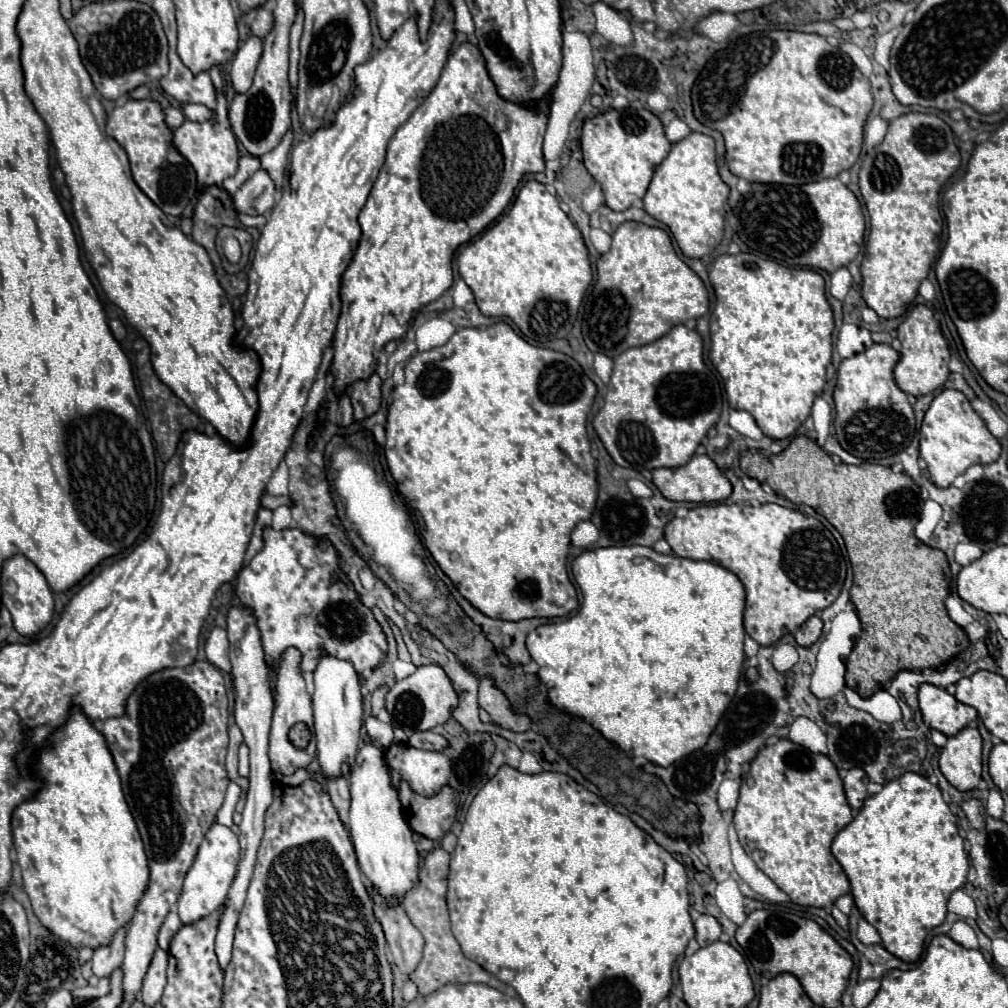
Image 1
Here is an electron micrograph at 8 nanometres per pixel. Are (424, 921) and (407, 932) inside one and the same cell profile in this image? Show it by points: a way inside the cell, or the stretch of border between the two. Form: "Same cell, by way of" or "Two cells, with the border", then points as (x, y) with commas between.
Two cells, with the border (401, 903), (405, 913), (407, 913), (407, 917), (421, 932), (424, 939), (422, 961), (411, 973), (410, 977)

